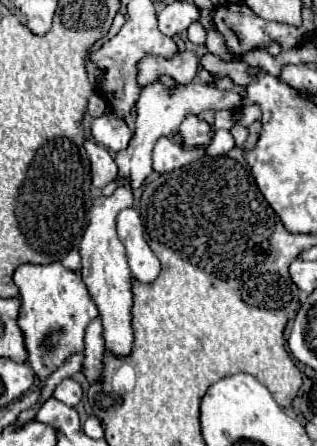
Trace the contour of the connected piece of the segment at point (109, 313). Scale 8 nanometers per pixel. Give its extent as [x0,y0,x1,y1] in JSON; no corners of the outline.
[80,187,134,357]

